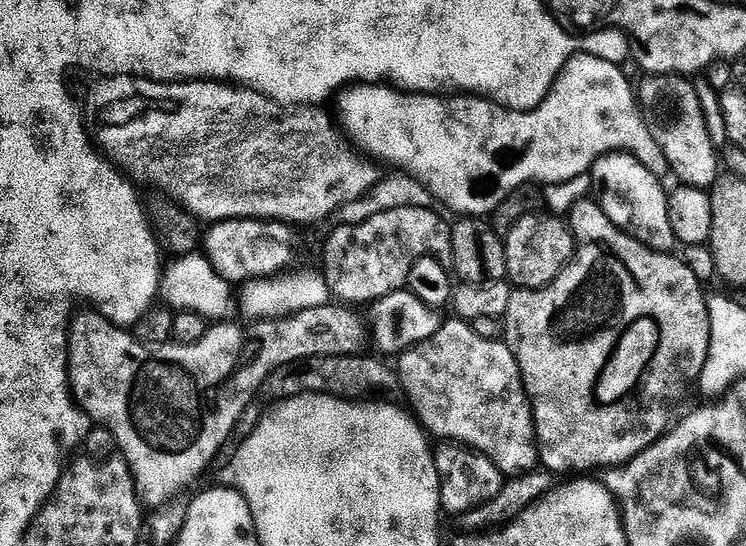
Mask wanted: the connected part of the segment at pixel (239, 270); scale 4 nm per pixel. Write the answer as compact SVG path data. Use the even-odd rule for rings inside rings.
M224 220L206 231L202 254L218 276L231 284L244 284L260 277L278 274L281 241L267 223L257 220Z

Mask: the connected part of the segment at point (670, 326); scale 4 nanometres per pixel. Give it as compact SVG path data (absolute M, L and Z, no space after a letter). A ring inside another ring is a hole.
M644 244L636 256L640 256L640 272L636 272L633 279L620 278L620 290L616 290L616 298L620 298L620 312L624 312L624 304L628 304L628 308L632 308L633 322L637 321L637 317L652 316L652 320L660 324L657 349L664 356L666 370L676 376L683 373L692 382L699 381L706 366L712 331L708 300L700 289L695 270L683 264L676 254L656 252Z

